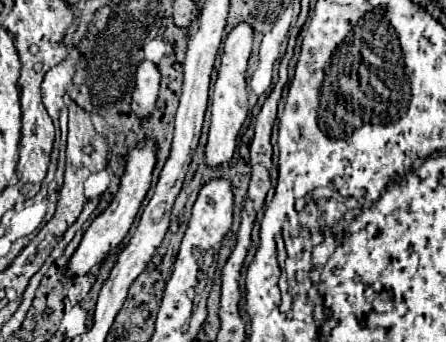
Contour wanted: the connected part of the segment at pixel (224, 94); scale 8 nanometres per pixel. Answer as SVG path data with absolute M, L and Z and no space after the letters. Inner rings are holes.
M239 22L227 36L223 44L221 68L217 72L217 82L213 90L211 104L211 126L209 126L209 142L205 148L205 162L211 168L231 162L237 146L237 134L247 118L247 62L253 50L253 28L247 22Z

